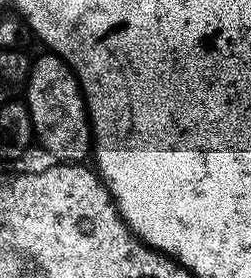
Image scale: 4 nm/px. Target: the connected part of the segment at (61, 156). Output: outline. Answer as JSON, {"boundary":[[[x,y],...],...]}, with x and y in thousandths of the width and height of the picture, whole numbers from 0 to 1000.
{"boundary":[[[175,187],[175,205],[139,205],[108,288],[100,360],[131,428],[151,518],[175,522],[235,586],[331,586],[367,561],[371,496],[363,442],[347,428],[347,378],[315,320],[295,255],[215,191]]]}

